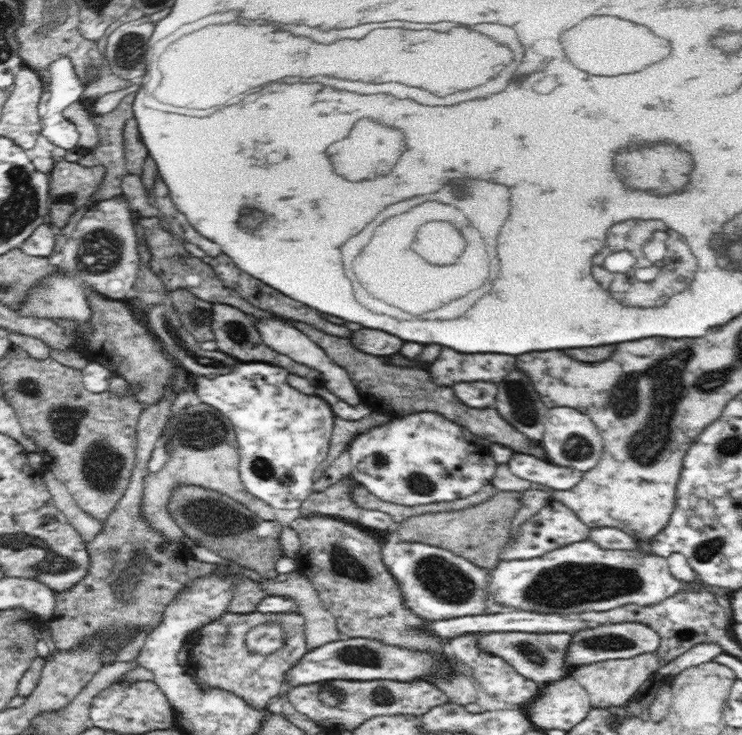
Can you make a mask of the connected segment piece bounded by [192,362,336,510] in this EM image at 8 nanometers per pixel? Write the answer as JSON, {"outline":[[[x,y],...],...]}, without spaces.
{"outline":[[[252,362],[242,364],[230,374],[220,374],[216,378],[206,376],[192,376],[192,392],[198,400],[214,406],[222,416],[232,424],[236,430],[238,452],[240,452],[240,478],[244,488],[262,500],[272,510],[296,510],[302,508],[304,500],[314,494],[312,476],[320,474],[326,466],[326,454],[330,450],[330,438],[334,432],[336,414],[332,412],[330,404],[320,396],[308,396],[298,392],[288,384],[290,372],[276,364]]]}

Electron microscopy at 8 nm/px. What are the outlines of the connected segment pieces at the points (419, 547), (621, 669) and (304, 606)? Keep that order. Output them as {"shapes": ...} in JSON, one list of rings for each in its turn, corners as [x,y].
{"shapes":[[[[392,540],[382,546],[382,562],[398,582],[402,602],[424,620],[438,622],[460,616],[480,616],[490,602],[490,572],[450,550],[406,540],[396,544]]],[[[654,652],[654,654],[640,654],[636,658],[616,658],[600,664],[582,666],[572,672],[572,678],[576,678],[588,690],[594,710],[622,710],[622,708],[628,708],[636,692],[648,682],[652,674],[658,672],[660,666],[666,666],[666,664],[662,664]]],[[[294,570],[286,582],[262,578],[256,584],[266,592],[266,596],[284,596],[294,600],[298,612],[304,616],[308,652],[322,648],[328,642],[340,640],[342,632],[338,630],[336,616],[324,608],[320,596],[316,596],[314,584],[308,580],[308,576],[302,576],[302,572]]]]}

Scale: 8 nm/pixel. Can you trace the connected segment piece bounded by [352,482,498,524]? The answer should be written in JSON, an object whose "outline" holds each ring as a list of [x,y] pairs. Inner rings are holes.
{"outline":[[[356,482],[354,488],[352,488],[352,502],[356,502],[356,506],[366,508],[366,510],[384,512],[384,514],[392,516],[394,522],[402,524],[406,518],[412,518],[412,516],[422,516],[422,514],[428,514],[428,512],[464,510],[464,508],[482,504],[484,500],[488,500],[490,496],[494,496],[496,492],[498,492],[498,488],[490,482],[488,486],[480,488],[480,492],[476,492],[474,496],[468,496],[468,498],[462,498],[462,500],[454,500],[454,502],[448,502],[448,504],[426,504],[426,506],[416,506],[416,508],[404,508],[404,506],[400,506],[400,504],[390,504],[390,502],[378,500],[374,494],[370,494],[364,486],[360,486],[360,484]]]}

